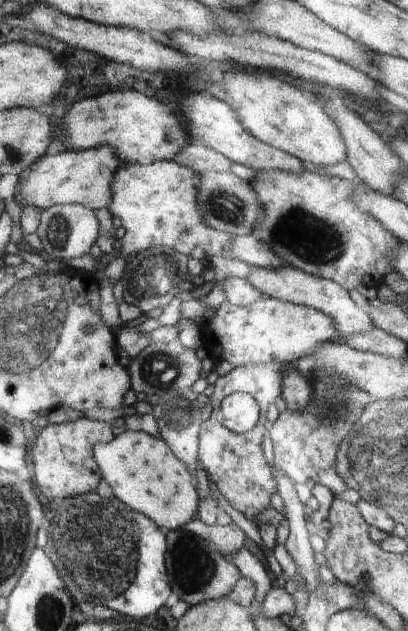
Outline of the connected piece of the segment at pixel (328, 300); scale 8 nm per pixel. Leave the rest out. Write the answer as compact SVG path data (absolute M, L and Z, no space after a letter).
M287 264L276 267L276 269L254 266L252 273L246 279L267 297L296 305L304 305L327 314L328 317L332 318L341 337L352 333L362 333L362 331L368 334L368 331L374 328L371 317L368 317L365 310L352 301L349 297L349 291L344 286L340 286L338 282L315 277Z

